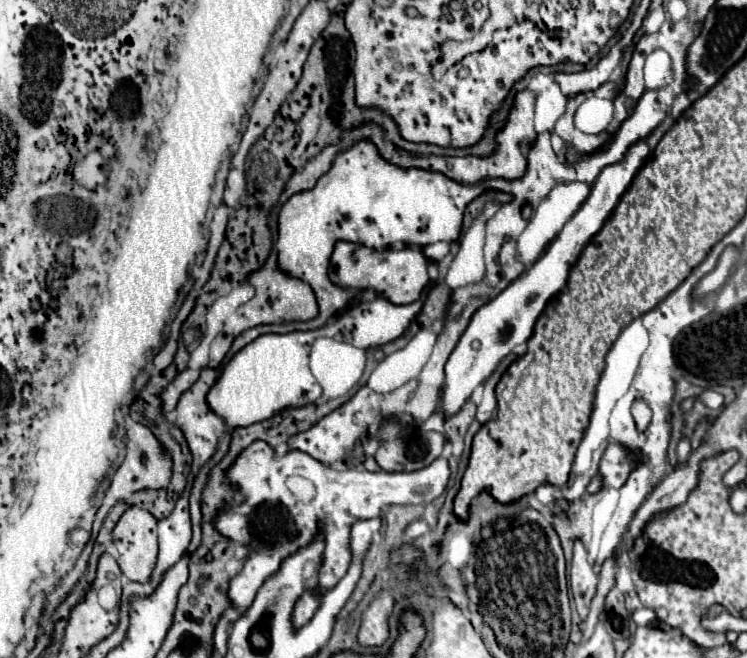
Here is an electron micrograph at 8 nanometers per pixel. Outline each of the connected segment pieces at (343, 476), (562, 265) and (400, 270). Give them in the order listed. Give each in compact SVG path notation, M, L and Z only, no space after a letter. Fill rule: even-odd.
M253 441L225 471L225 483L237 487L243 499L237 505L223 505L213 519L213 527L223 537L249 547L241 571L229 581L227 597L231 607L237 613L245 613L251 607L251 601L255 599L255 593L261 589L261 585L279 571L279 565L291 553L307 547L315 537L319 523L325 523L325 549L317 585L299 597L291 617L295 629L301 629L315 615L323 593L333 589L351 565L351 525L361 519L377 517L383 505L431 503L445 491L449 475L449 461L443 455L437 457L431 465L411 473L371 473L357 469L335 471L333 467L315 461L309 453L303 453L299 449L289 449L285 455L277 457L273 447L269 447L265 441ZM305 483L313 485L313 497L305 493Z
M643 139L631 145L631 149L627 151L627 157L623 157L619 165L609 165L607 169L603 169L599 177L595 179L587 201L557 233L555 241L547 247L547 251L525 273L521 273L513 283L509 283L497 297L493 297L491 301L487 301L475 311L475 315L469 321L469 327L465 329L459 345L455 347L455 351L451 353L445 365L443 407L441 407L445 415L457 413L465 405L465 401L471 397L475 387L483 383L485 379L489 379L489 375L495 371L499 361L507 353L511 353L517 345L527 343L527 339L533 335L535 321L541 315L545 303L549 301L549 297L553 297L565 287L567 275L573 263L579 259L585 245L595 237L595 233L599 233L599 229L611 217L613 209L621 201L623 193L629 189L633 177L643 167L647 157L649 157L649 143L647 139Z
M337 243L331 267L329 267L329 279L339 285L341 289L373 289L381 297L387 297L393 305L407 305L421 297L423 289L429 285L427 275L429 259L423 255L419 247L407 247L401 251L389 251L389 249L369 249L365 245L357 243Z

